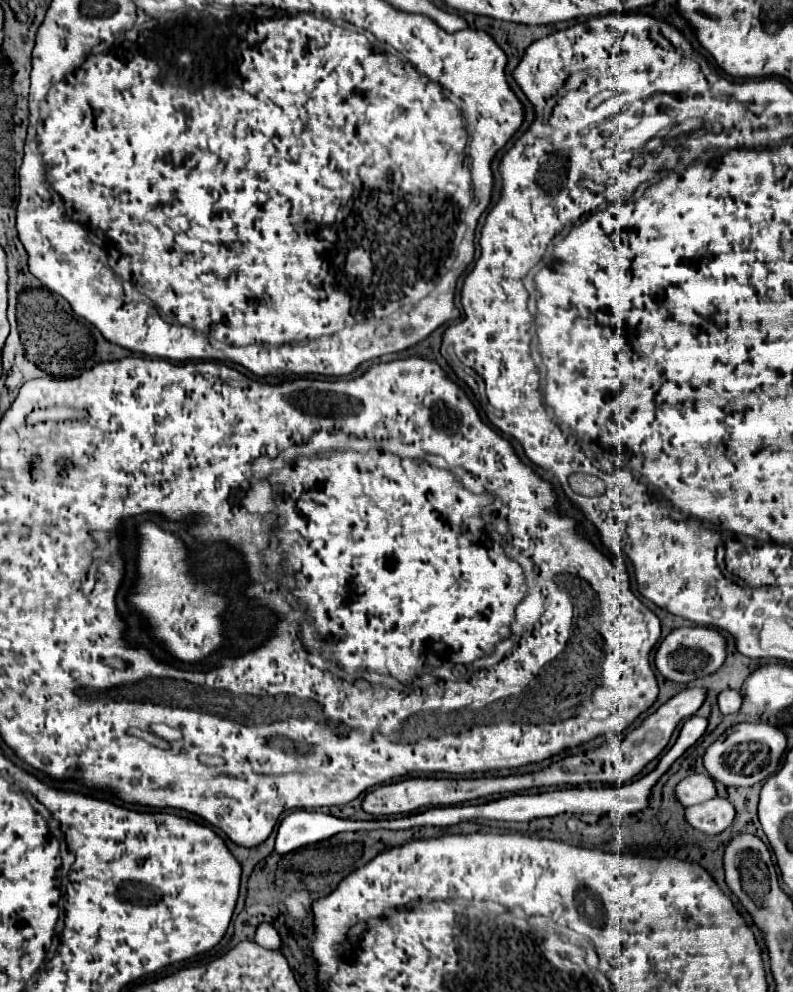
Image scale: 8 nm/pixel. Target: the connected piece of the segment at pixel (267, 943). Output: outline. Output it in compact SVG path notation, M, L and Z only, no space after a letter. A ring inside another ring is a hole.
M261 923L261 925L257 927L255 941L257 941L261 947L265 947L265 949L279 949L279 945L281 945L279 933L277 933L277 931L273 929L273 925L269 925L269 923Z

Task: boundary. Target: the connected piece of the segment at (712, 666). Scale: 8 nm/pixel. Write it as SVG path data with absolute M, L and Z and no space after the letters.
M679 627L671 631L659 645L655 653L655 667L657 671L675 683L689 683L693 679L705 677L717 671L725 661L725 637L707 627Z

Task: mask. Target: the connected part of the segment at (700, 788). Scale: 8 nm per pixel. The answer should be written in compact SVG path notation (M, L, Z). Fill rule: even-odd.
M697 773L687 775L675 787L675 797L683 807L709 801L715 795L717 795L715 783L713 783L713 779L709 775L697 775Z

